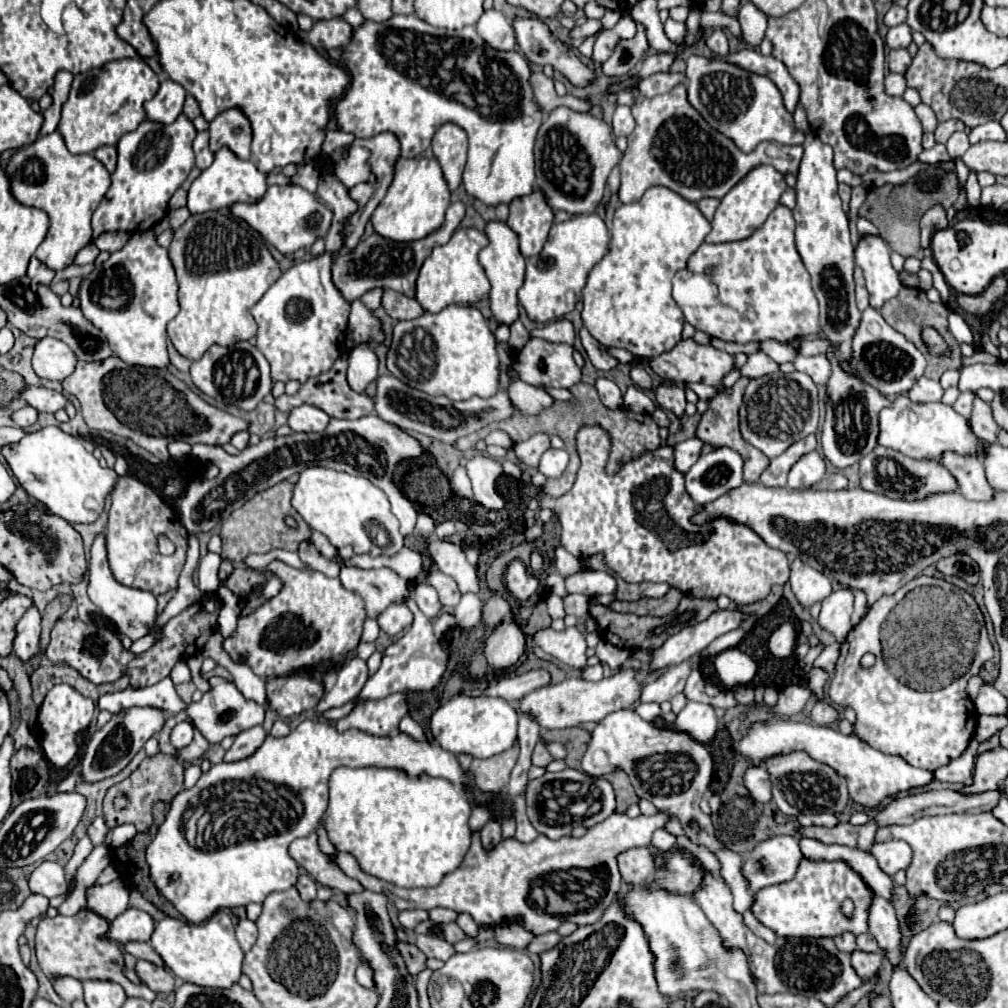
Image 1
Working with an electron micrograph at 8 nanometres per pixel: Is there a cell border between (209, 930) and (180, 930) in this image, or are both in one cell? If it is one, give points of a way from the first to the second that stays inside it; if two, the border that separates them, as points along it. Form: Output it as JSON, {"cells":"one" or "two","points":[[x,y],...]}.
{"cells":"one","points":[[188,940]]}

